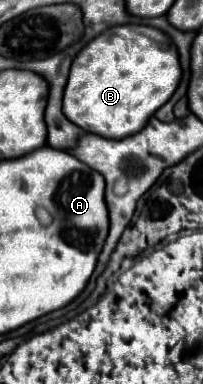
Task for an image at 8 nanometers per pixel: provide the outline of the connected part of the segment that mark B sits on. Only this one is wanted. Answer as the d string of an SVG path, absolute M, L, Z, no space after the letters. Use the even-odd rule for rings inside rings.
M113 26L93 38L73 60L63 92L63 114L81 130L111 140L137 134L173 96L181 80L177 48L157 28Z

